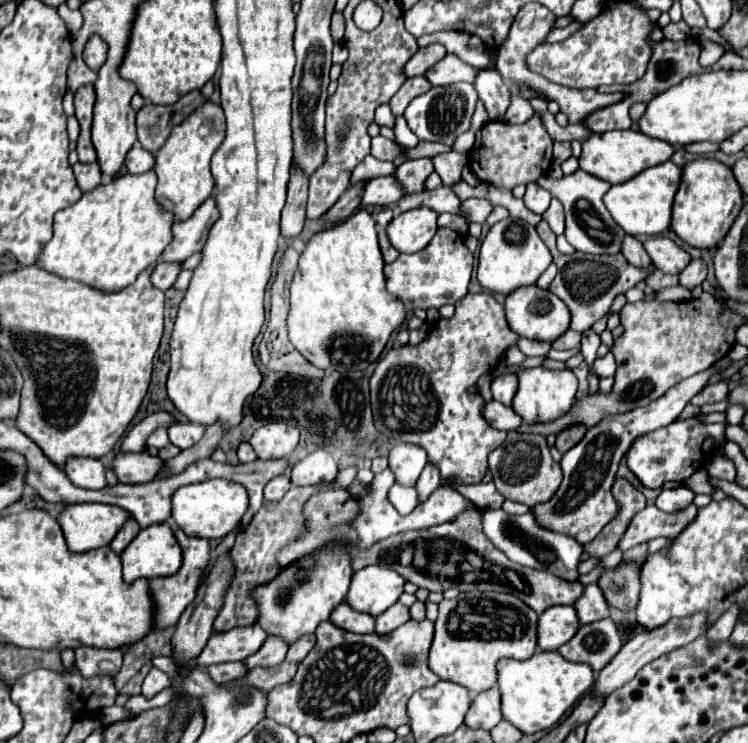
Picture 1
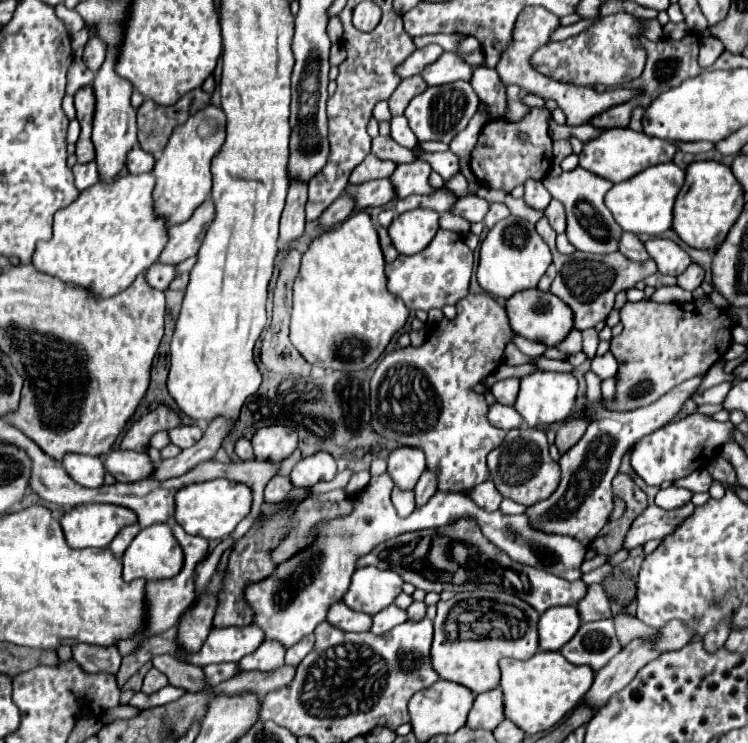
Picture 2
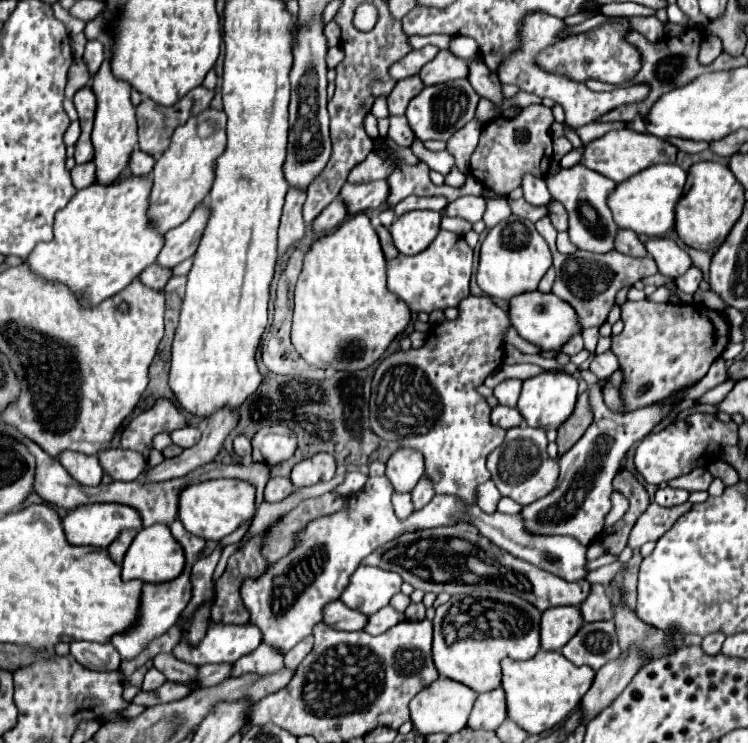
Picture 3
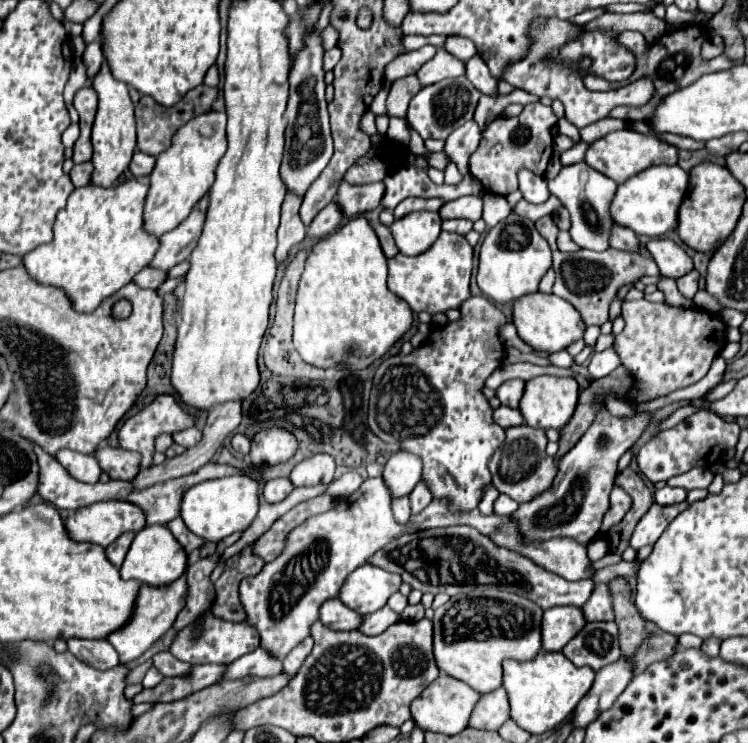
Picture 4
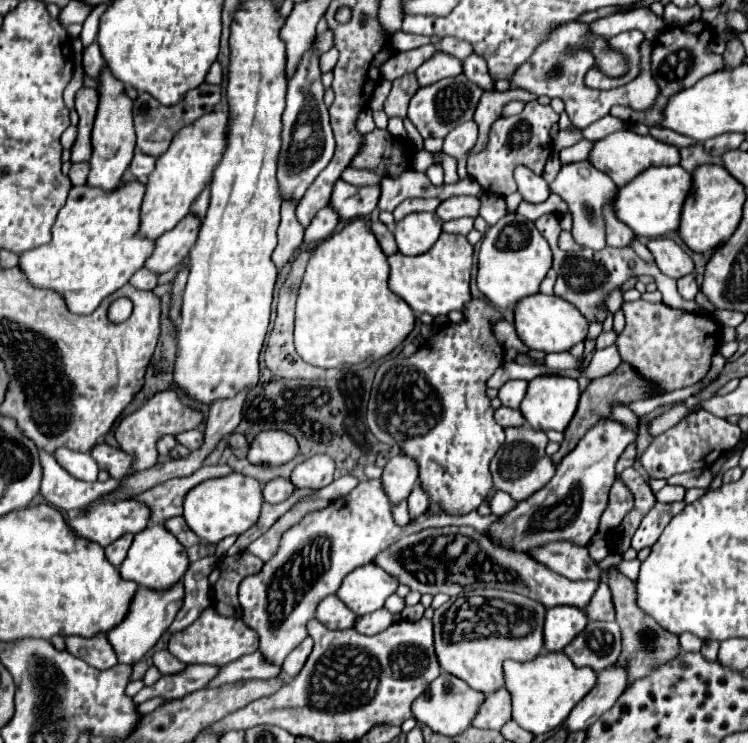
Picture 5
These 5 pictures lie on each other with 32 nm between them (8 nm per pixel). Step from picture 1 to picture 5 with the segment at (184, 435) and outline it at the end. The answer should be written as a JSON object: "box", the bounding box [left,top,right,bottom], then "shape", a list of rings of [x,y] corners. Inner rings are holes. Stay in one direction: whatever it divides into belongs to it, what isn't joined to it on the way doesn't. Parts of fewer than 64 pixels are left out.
{"box":[176,428,204,450],"shape":[[[194,428],[194,430],[186,430],[182,434],[176,434],[176,440],[178,440],[178,444],[186,446],[188,450],[192,450],[192,448],[200,446],[200,440],[204,440],[204,434]]]}

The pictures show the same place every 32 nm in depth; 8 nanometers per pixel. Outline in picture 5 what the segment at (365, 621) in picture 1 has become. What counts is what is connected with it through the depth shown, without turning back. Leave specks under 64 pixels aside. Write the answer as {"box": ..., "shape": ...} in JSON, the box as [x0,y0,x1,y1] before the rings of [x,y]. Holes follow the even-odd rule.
{"box":[316,596,358,630],"shape":[[[328,596],[328,600],[322,600],[316,612],[316,618],[332,630],[354,628],[358,620],[358,616],[350,608],[346,608],[338,596]]]}

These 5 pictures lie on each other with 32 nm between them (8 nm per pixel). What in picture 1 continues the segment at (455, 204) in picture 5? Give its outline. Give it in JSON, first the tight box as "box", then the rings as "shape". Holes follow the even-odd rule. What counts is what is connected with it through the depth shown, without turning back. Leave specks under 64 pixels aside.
{"box":[462,198,492,222],"shape":[[[470,198],[470,200],[464,200],[462,202],[462,208],[464,212],[468,214],[468,220],[470,222],[486,222],[486,218],[490,216],[492,212],[492,202],[490,200],[478,200],[478,198]]]}

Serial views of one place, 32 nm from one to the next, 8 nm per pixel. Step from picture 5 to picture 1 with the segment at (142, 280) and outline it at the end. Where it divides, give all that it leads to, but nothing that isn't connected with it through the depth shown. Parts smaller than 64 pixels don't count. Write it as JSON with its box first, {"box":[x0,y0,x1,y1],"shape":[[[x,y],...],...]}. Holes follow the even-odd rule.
{"box":[152,262,182,290],"shape":[[[160,262],[152,272],[152,284],[160,290],[168,290],[182,270],[182,262]]]}

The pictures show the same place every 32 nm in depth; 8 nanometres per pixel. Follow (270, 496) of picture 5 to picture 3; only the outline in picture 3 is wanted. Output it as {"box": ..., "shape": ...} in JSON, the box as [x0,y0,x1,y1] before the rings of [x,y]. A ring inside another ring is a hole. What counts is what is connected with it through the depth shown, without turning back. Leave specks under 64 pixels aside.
{"box":[264,478,294,502],"shape":[[[272,478],[272,480],[268,480],[268,484],[266,484],[264,500],[266,500],[266,502],[280,502],[280,500],[284,500],[292,490],[294,490],[294,486],[292,486],[290,478]]]}

